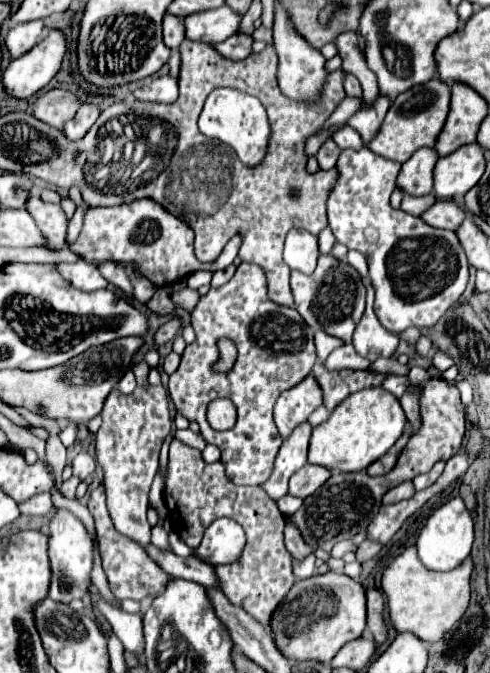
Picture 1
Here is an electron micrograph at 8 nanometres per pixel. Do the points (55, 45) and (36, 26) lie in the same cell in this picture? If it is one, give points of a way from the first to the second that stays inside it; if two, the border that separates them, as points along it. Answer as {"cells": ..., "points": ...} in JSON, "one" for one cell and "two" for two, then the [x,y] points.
{"cells":"two","points":[[13,60],[25,55],[30,49],[39,44],[44,35],[46,35],[46,31]]}

